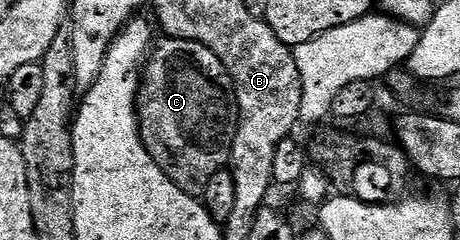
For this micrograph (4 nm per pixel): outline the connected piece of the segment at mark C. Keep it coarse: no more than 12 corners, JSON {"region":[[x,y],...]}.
{"region":[[195,40],[152,47],[139,137],[202,197],[239,129],[229,70]]}

